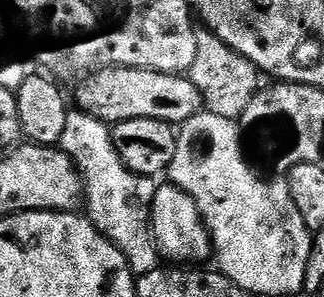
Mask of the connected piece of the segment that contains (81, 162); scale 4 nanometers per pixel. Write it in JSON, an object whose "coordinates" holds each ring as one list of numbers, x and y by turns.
{"coordinates":[[68,112,58,148,69,155,83,180,86,217,105,239,109,239,109,243,113,243,113,247,117,247,117,251,121,251,121,255,125,255,136,278,141,278,161,265,159,246,151,232,151,208,157,185,152,178,137,175,121,163,121,155,117,155,117,147,113,147,111,130,112,126,93,119,88,113]]}

